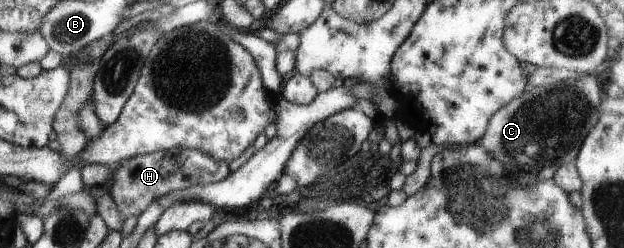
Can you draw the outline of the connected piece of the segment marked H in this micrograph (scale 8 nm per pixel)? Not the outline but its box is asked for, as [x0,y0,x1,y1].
[109,146,254,221]

